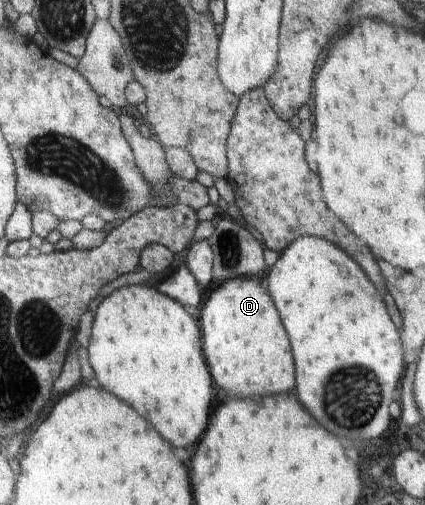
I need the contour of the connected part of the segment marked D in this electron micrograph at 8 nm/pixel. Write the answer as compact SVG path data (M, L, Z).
M238 276L224 282L210 294L205 309L202 310L202 340L206 342L204 350L206 360L210 362L210 372L224 390L240 398L290 392L296 386L296 368L290 338L286 334L285 326L282 326L272 296L262 288L260 280Z

